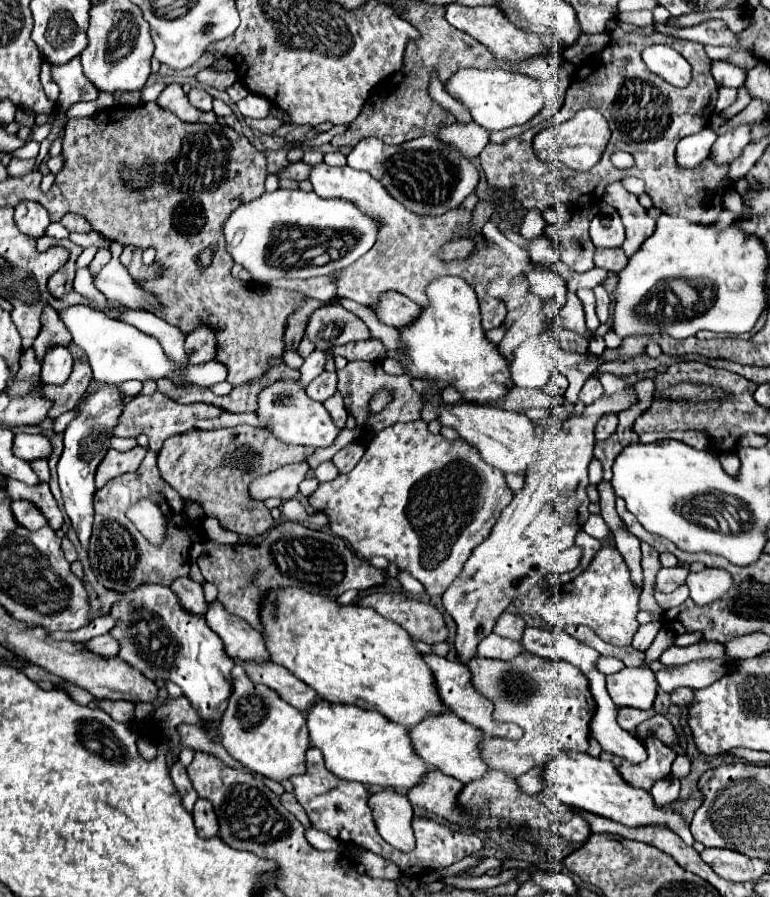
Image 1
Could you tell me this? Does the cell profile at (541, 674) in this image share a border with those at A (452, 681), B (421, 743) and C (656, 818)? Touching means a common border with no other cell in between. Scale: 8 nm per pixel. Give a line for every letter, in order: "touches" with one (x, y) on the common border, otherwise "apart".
A: touches (493, 710)
B: touches (483, 755)
C: touches (561, 752)

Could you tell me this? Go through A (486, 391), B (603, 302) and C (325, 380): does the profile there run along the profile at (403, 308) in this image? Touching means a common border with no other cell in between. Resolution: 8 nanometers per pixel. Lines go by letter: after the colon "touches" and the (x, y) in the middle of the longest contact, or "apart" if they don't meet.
A: touches (414, 321)
B: apart
C: apart

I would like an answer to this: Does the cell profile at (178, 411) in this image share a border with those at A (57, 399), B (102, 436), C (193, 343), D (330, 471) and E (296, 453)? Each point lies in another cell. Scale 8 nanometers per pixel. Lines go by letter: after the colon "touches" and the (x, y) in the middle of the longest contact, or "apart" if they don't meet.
A: apart
B: touches (119, 420)
C: apart
D: apart
E: touches (174, 435)

